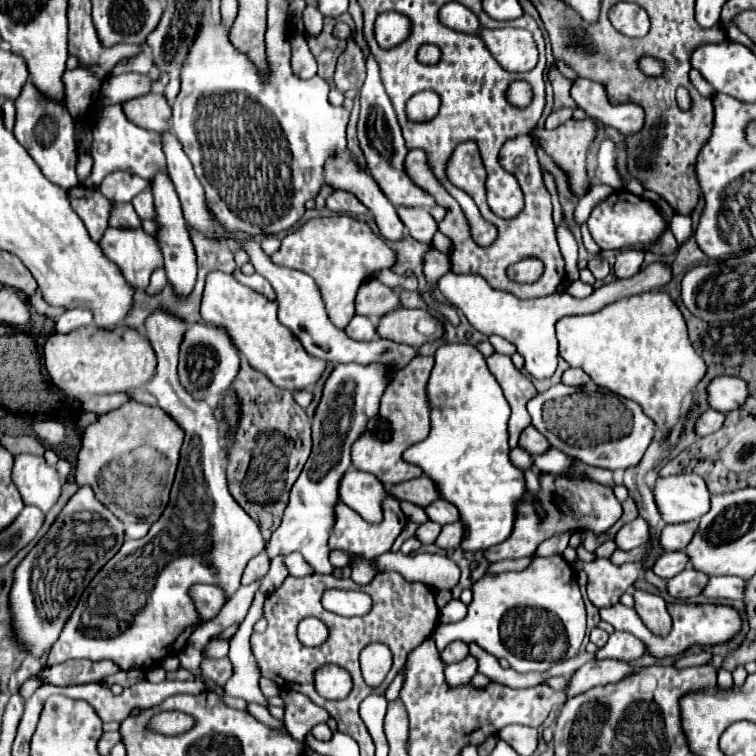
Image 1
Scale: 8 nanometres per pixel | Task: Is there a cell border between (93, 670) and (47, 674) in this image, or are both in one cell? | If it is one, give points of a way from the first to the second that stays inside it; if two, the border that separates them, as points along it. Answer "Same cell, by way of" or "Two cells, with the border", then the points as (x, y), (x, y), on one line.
Same cell, by way of (71, 679)

